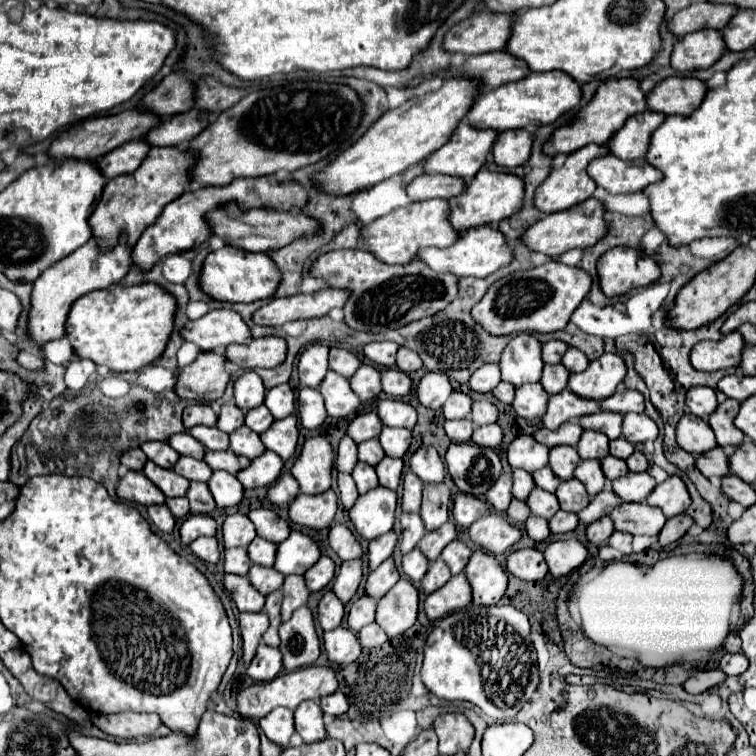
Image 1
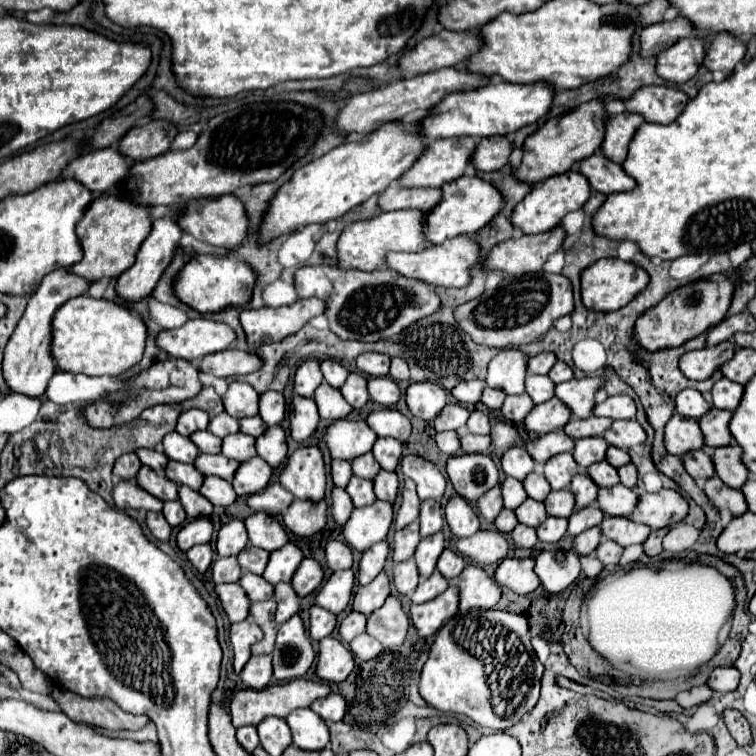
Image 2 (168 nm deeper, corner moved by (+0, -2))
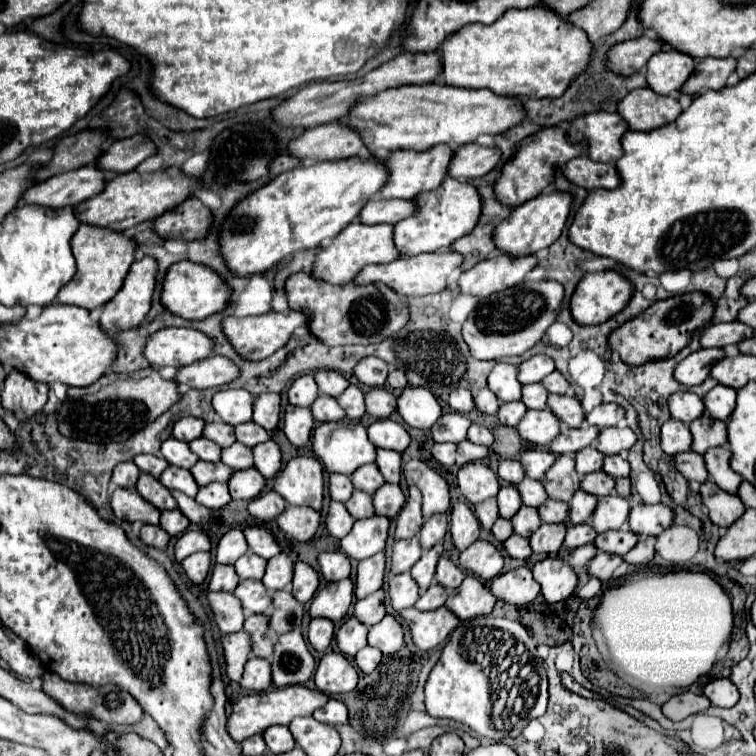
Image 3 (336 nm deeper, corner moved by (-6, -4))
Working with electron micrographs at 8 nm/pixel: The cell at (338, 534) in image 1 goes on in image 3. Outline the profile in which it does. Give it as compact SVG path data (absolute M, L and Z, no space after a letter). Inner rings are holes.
M333 551L333 553L321 553L317 557L319 561L319 571L325 577L325 581L333 583L333 581L341 581L349 577L351 565L347 555L343 555L341 551Z

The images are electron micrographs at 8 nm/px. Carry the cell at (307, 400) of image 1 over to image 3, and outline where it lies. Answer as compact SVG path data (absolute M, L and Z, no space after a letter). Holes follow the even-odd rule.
M287 405L283 413L283 433L291 445L303 447L311 439L315 421L311 419L311 411L307 407L291 407Z

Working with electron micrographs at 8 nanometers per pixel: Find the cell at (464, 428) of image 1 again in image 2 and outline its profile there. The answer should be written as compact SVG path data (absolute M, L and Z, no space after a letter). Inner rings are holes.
M441 431L437 433L437 447L447 455L457 455L461 451L461 441L457 431Z

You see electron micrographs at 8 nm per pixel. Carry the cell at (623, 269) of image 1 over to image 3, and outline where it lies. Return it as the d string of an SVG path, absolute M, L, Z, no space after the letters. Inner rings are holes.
M587 273L571 297L571 317L577 325L599 325L617 315L631 295L633 287L621 273Z

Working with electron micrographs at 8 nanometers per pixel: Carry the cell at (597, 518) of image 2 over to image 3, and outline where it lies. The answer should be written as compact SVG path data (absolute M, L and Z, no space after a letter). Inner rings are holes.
M581 523L581 525L575 525L575 527L567 527L567 535L565 535L565 541L563 541L563 547L573 551L581 545L587 545L595 539L595 531L591 531L591 525L589 523Z

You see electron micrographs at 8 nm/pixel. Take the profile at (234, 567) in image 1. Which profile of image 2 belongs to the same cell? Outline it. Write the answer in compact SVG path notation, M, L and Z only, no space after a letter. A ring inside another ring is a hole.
M219 557L213 563L213 581L215 583L235 583L241 579L241 567L237 557Z

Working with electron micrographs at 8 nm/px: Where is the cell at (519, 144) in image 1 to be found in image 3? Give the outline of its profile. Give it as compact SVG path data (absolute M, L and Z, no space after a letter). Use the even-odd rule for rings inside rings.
M477 143L461 145L453 151L453 157L447 167L447 175L453 179L459 177L483 177L499 161L501 151L495 147L481 147Z

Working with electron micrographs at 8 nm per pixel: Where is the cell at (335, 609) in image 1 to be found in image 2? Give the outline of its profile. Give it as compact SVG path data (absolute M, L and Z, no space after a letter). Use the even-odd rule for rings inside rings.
M313 605L311 607L311 627L309 627L309 635L313 639L319 641L319 639L331 635L333 629L335 629L335 625L337 625L337 617L333 613L325 611L319 605Z

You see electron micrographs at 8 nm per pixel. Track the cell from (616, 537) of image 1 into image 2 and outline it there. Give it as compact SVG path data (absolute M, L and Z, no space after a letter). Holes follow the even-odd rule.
M601 539L597 547L597 557L603 561L603 565L617 565L623 555L623 547L617 545L613 539Z

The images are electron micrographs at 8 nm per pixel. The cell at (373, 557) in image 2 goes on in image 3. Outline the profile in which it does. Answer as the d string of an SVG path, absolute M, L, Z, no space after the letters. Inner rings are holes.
M377 553L357 565L357 579L355 579L355 597L363 599L373 591L381 589L385 573L385 553Z

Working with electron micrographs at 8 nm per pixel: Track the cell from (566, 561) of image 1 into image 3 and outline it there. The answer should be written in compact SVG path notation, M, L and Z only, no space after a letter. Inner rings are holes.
M543 559L533 565L533 577L541 585L541 595L545 597L547 603L557 603L565 601L571 597L575 585L577 585L577 575L563 563L561 559Z

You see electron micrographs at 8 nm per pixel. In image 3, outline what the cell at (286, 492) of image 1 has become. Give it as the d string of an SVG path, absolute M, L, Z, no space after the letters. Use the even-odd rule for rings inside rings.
M267 491L267 493L259 495L257 499L251 499L249 505L247 505L247 511L255 519L271 521L271 519L275 519L277 515L283 513L283 507L285 507L285 503L283 503L281 495L277 495L275 491Z

